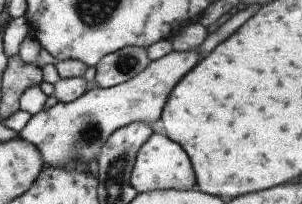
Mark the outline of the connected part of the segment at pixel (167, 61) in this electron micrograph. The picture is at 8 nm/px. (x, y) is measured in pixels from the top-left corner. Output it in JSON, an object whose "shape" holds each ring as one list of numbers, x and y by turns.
{"shape":[[199,48,183,52,172,50,159,59,149,61,141,72,121,84,114,87,98,87,85,91,80,97,70,103,57,102,54,106,47,108,47,110,41,109,37,114,31,115,25,126,18,132,18,137,33,144,39,151,43,162,49,164,49,167,77,167,83,169,79,162,88,163,93,157,95,158,101,145,114,130,134,122,145,123,149,126,155,124,160,119,161,111,171,89,201,58]]}

